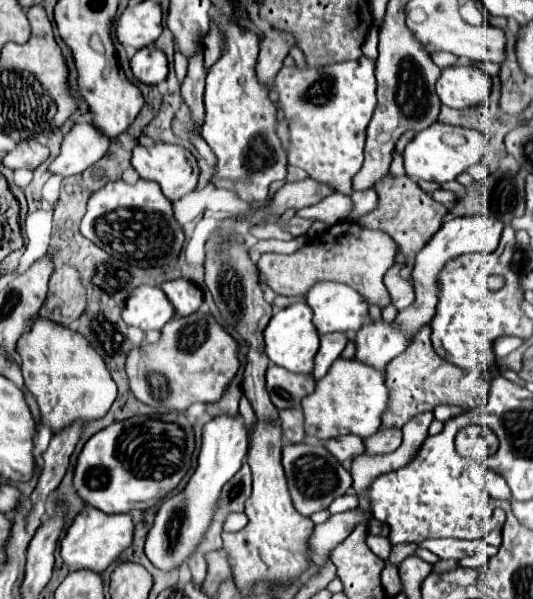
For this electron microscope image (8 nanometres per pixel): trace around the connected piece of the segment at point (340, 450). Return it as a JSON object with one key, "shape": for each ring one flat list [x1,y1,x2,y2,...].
{"shape":[[347,434,347,436,339,436,339,438,333,438,333,440,327,440,325,442,325,448,337,456,339,462,345,462,345,460,351,460,359,454,365,452,365,444,363,444,363,438,359,436,353,436,353,434]]}

